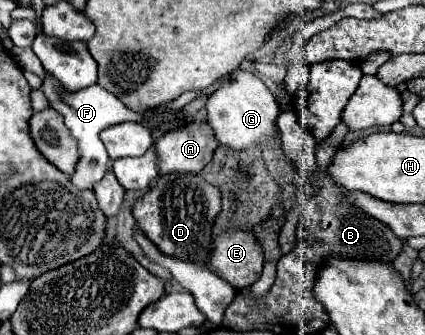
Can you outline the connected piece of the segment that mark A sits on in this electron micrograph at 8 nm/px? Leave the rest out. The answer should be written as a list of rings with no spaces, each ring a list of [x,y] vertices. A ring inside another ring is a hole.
[[[195,121],[191,127],[179,127],[179,131],[167,131],[167,135],[161,135],[155,143],[161,173],[199,173],[211,161],[217,147],[219,143],[215,143],[207,121]]]

